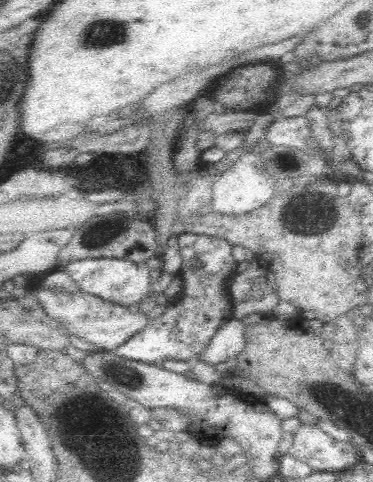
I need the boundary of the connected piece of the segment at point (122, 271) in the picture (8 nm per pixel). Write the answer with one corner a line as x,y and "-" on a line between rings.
83,259
72,261
62,267
73,281
80,286
82,292
95,295
108,303
134,308
134,305
144,297
150,283
150,269
144,262
134,262
129,259

